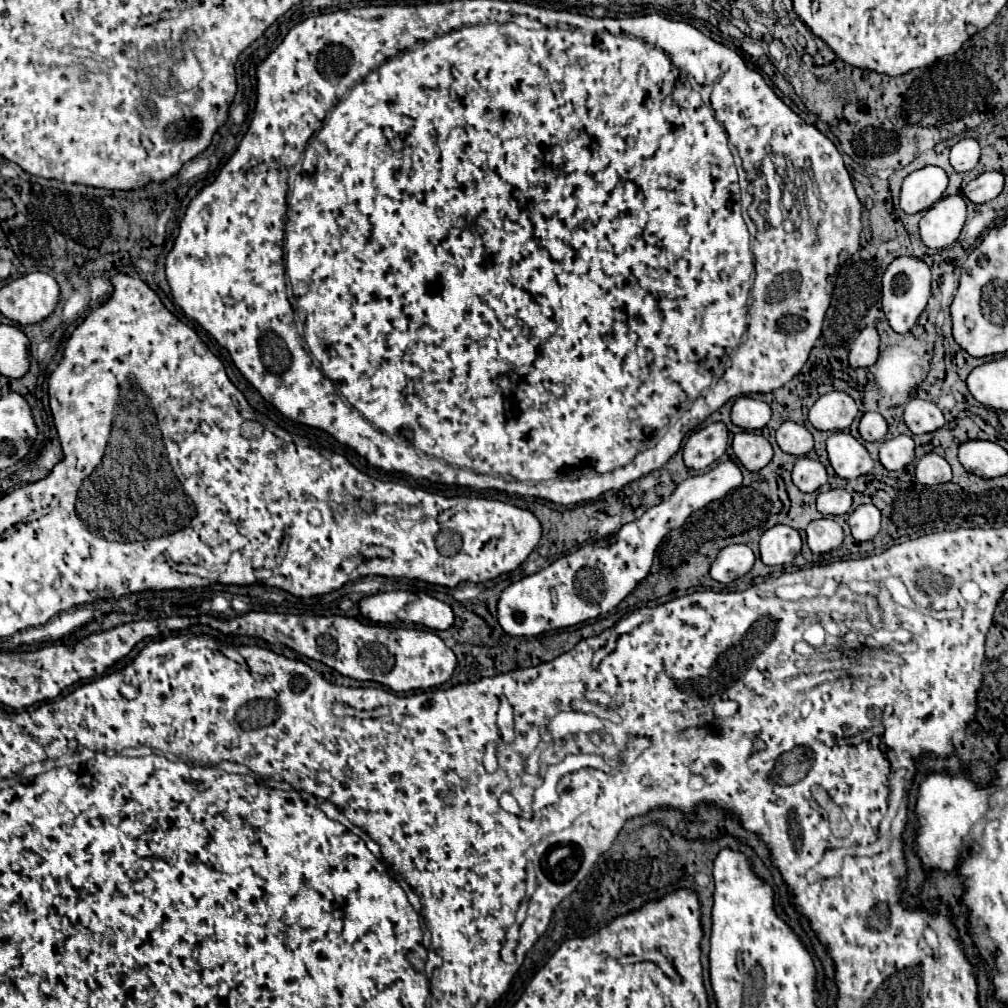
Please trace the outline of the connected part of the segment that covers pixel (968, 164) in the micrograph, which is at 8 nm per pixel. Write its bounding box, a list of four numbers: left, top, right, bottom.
[949,139,981,173]

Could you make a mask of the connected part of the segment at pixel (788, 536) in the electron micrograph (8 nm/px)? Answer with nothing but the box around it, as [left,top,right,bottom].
[759,525,801,565]

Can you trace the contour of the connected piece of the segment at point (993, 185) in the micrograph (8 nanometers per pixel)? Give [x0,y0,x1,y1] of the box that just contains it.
[965,171,1005,203]

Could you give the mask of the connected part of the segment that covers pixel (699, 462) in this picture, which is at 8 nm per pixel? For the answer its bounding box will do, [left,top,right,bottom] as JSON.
[683,421,727,469]

